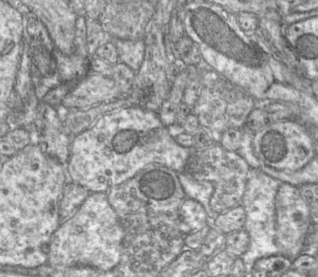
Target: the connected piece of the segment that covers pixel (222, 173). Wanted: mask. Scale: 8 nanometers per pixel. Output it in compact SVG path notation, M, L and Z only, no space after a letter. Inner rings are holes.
M219 143L203 148L193 149L186 164L185 172L196 180L206 180L214 184L214 193L210 199L210 206L216 213L221 214L241 204L250 166L237 151L229 151Z

